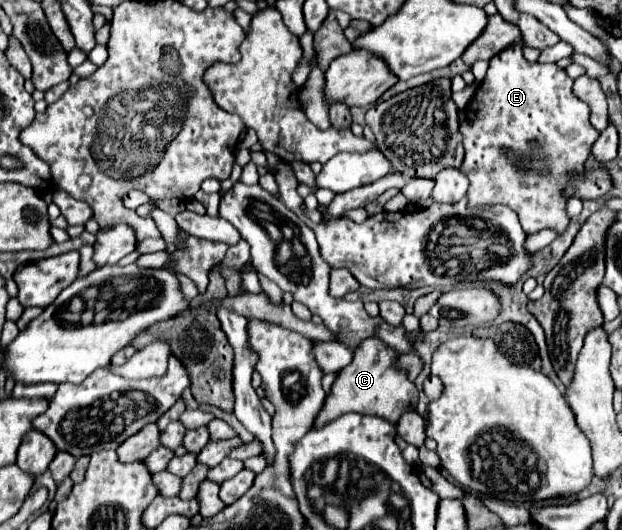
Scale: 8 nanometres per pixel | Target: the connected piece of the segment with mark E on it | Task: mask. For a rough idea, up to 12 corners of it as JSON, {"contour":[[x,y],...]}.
{"contour":[[490,59],[460,125],[468,205],[570,225],[600,135],[558,65]]}

